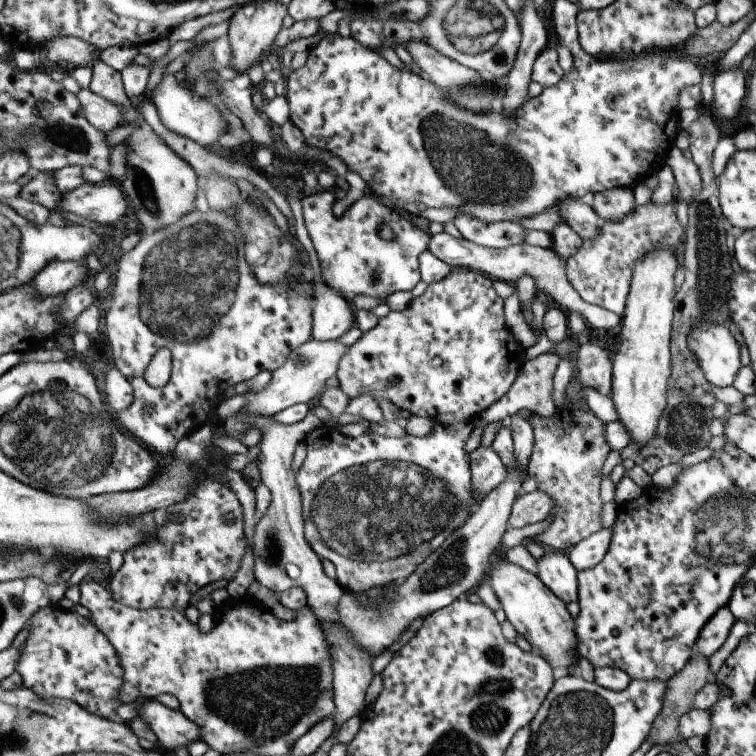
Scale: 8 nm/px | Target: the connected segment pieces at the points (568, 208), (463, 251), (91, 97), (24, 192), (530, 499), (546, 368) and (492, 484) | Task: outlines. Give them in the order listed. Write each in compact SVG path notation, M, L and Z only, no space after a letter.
M571 196L567 200L561 200L556 208L562 220L583 240L595 240L599 236L601 219L589 199Z
M447 232L431 235L430 252L443 262L447 262L453 269L467 268L485 274L492 280L516 284L523 276L533 276L537 282L537 290L550 296L560 308L567 313L579 312L585 316L590 328L613 328L620 322L620 317L597 305L587 303L573 288L567 276L568 259L561 258L555 250L539 246L517 244L505 249L495 249L475 244L464 237L455 238Z
M82 89L78 93L82 102L83 114L91 122L94 128L103 131L105 134L121 127L125 122L123 118L123 106L109 102L107 98L99 96L88 89Z
M55 171L32 173L31 180L21 189L20 196L32 203L39 203L53 212L57 211L64 192L57 186Z
M536 489L529 494L521 494L515 502L510 517L510 527L523 528L541 522L553 512L553 508L555 508L555 500L543 490Z
M551 350L551 352L549 351L539 355L535 359L527 361L518 379L515 380L514 387L511 388L511 391L507 392L507 395L503 396L502 400L497 400L493 406L475 419L474 425L484 430L489 424L501 422L505 418L511 419L515 414L524 410L533 412L544 418L553 418L558 412L558 408L555 406L555 400L553 400L554 377L560 364L561 360L555 350Z
M482 446L474 450L472 455L472 468L474 477L473 498L475 498L475 507L477 509L482 501L495 488L507 480L509 468L505 466L503 458L499 452L495 452L493 446Z

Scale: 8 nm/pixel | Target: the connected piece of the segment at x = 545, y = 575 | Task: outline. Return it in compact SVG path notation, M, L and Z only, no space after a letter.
M546 549L545 554L537 560L539 566L539 577L543 580L544 584L561 600L567 604L569 602L578 603L579 601L579 572L569 559L568 552L554 551Z

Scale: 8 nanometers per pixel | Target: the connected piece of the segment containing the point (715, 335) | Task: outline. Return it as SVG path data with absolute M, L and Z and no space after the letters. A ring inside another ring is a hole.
M699 324L687 336L687 348L695 356L705 380L711 386L731 386L745 356L735 338L722 324Z

